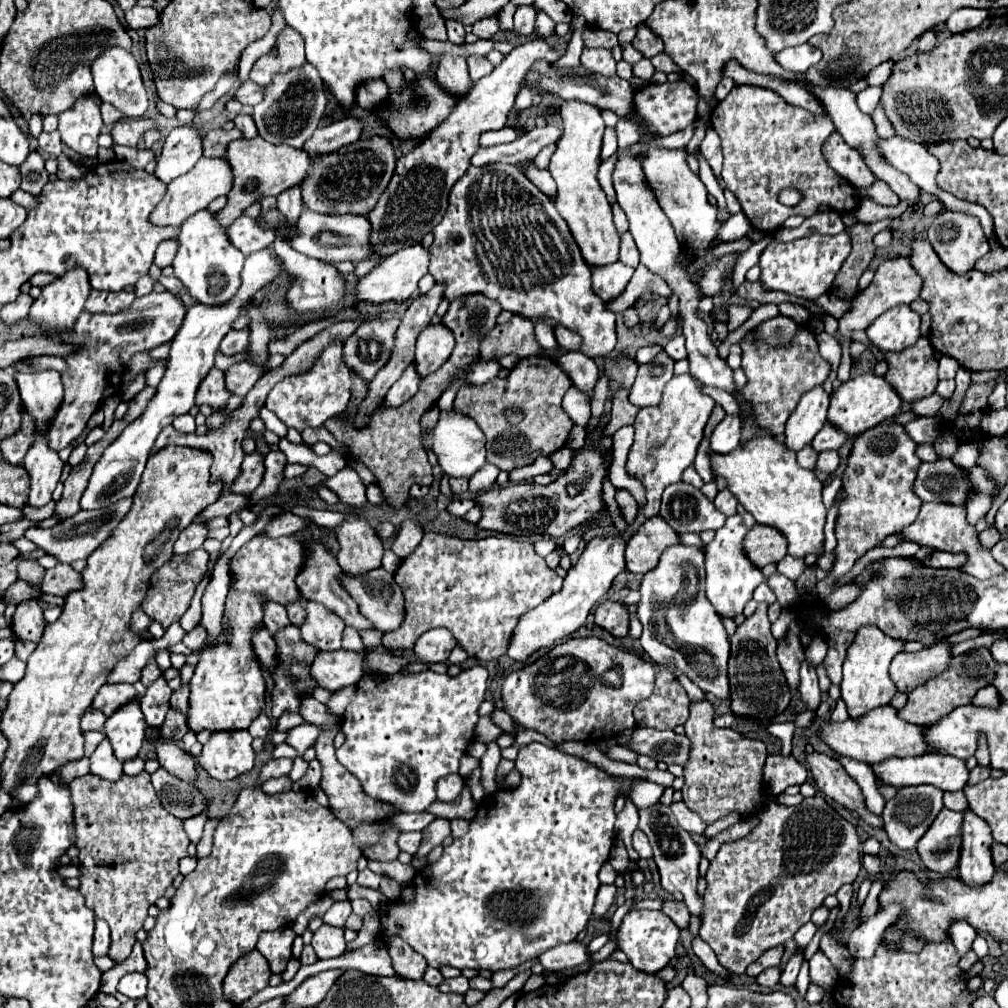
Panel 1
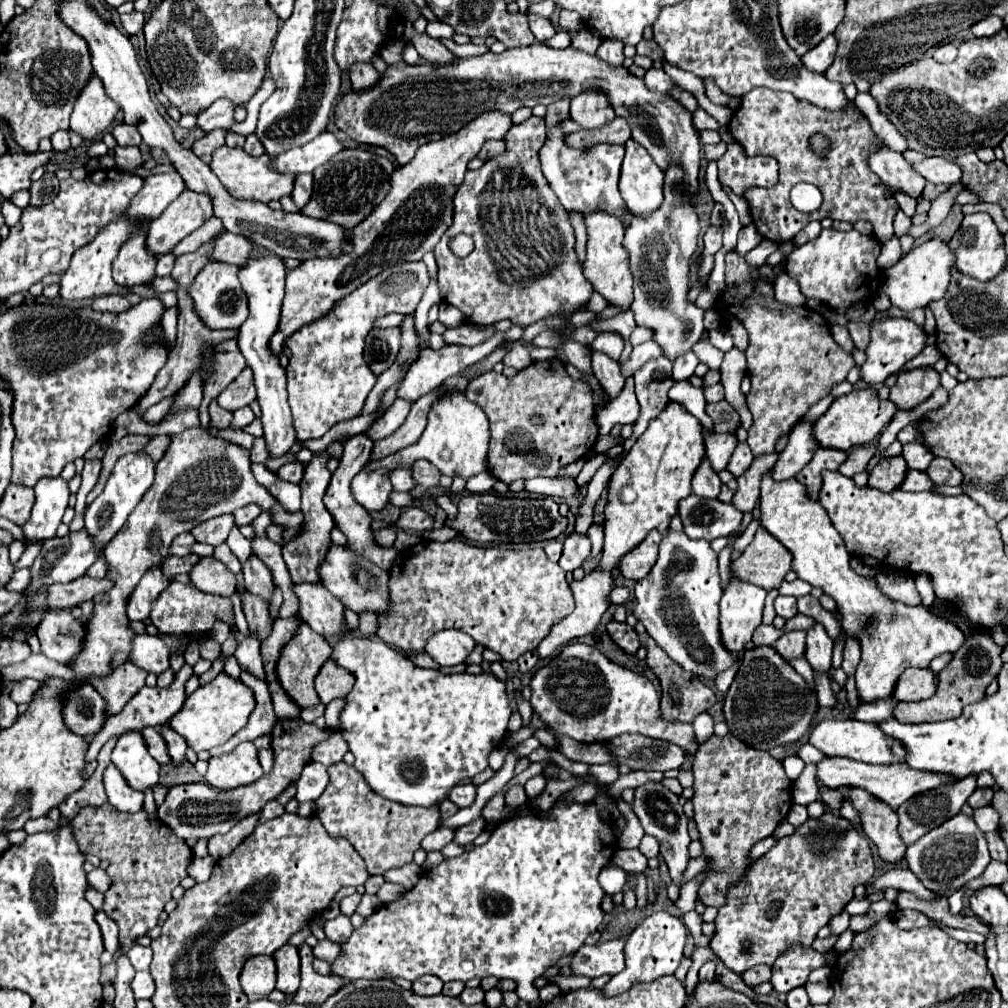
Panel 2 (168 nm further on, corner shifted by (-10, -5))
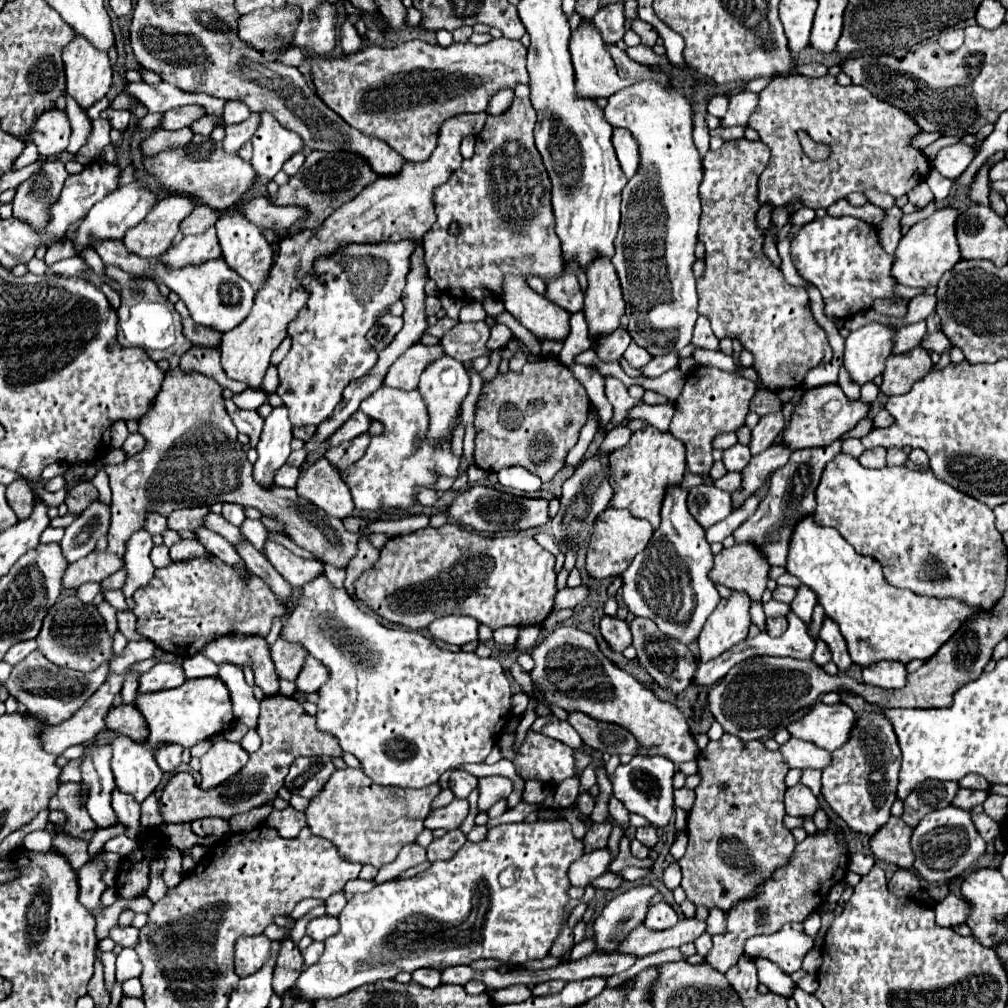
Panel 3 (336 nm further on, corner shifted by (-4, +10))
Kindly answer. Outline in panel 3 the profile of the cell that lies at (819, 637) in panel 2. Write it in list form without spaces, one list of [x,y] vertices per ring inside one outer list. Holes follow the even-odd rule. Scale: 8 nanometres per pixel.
[[[802,584],[802,586],[798,588],[798,594],[796,594],[794,602],[792,602],[792,610],[796,612],[796,616],[798,616],[806,626],[810,626],[810,622],[812,622],[812,610],[814,610],[814,606],[816,606],[816,594]]]

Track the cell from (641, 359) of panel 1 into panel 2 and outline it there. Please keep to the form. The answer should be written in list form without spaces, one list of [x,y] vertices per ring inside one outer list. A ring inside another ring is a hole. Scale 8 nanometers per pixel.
[[[630,377],[626,381],[624,391],[618,395],[618,399],[616,401],[610,401],[596,415],[596,423],[598,423],[600,435],[608,435],[614,425],[624,425],[624,423],[634,425],[636,419],[638,419],[638,413],[640,413],[638,409],[640,409],[640,405],[638,405],[636,395],[634,395],[634,379]]]

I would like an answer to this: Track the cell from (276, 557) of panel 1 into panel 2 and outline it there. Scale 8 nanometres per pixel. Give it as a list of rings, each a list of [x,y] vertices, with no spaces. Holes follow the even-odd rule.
[[[220,673],[214,681],[202,685],[192,695],[188,695],[184,707],[168,721],[168,725],[178,735],[182,735],[188,747],[192,747],[196,753],[204,749],[208,751],[236,735],[248,723],[248,717],[254,711],[254,707],[256,707],[254,693],[242,681],[232,679],[226,673]]]

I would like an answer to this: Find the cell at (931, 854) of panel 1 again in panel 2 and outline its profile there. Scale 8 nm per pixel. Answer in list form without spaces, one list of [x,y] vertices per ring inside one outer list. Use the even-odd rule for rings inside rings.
[[[958,813],[956,817],[948,819],[946,823],[912,843],[906,849],[906,861],[908,869],[924,883],[926,889],[930,889],[932,893],[952,893],[984,873],[986,865],[990,863],[990,853],[984,833],[976,827],[974,819]]]

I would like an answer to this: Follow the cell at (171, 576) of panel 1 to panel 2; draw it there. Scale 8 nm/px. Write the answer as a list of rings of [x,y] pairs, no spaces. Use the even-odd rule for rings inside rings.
[[[168,555],[168,559],[164,559],[164,563],[162,563],[162,573],[166,575],[168,581],[172,581],[172,577],[178,573],[190,573],[190,569],[194,567],[196,561],[198,561],[196,555],[186,555],[186,557]]]

